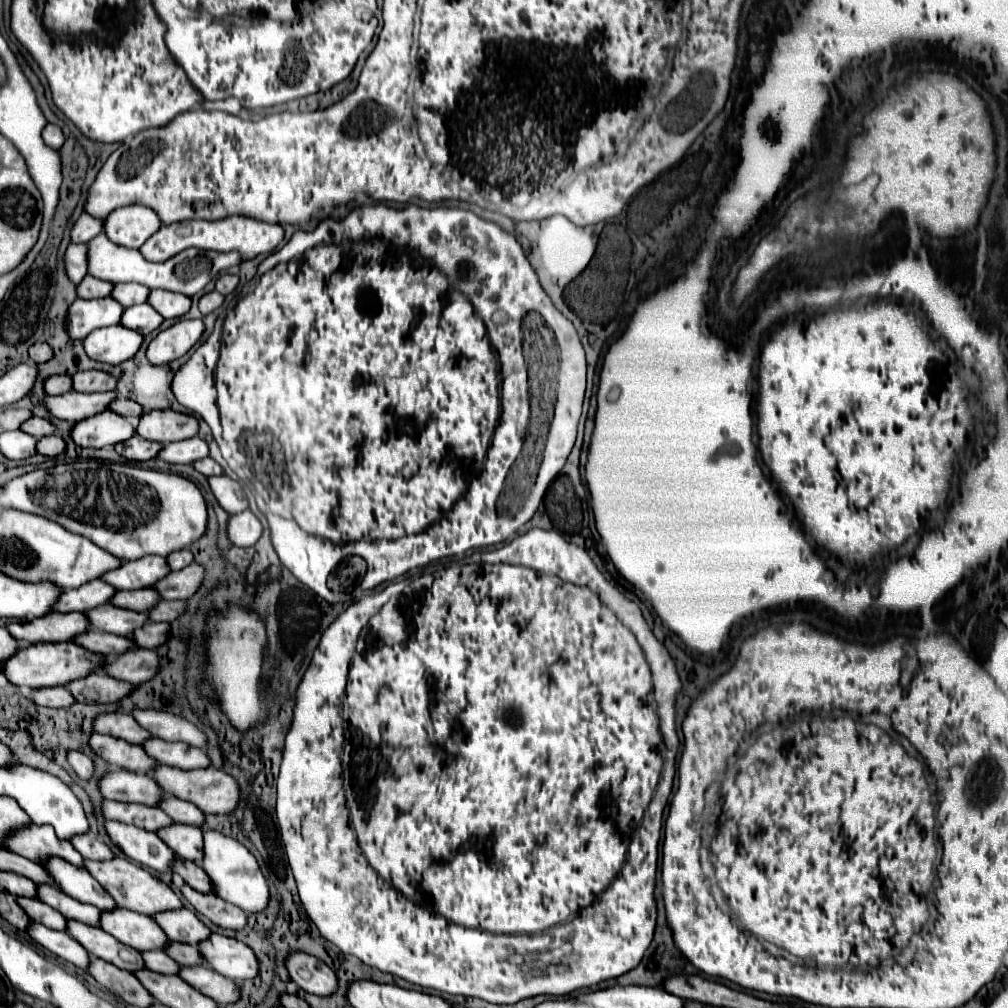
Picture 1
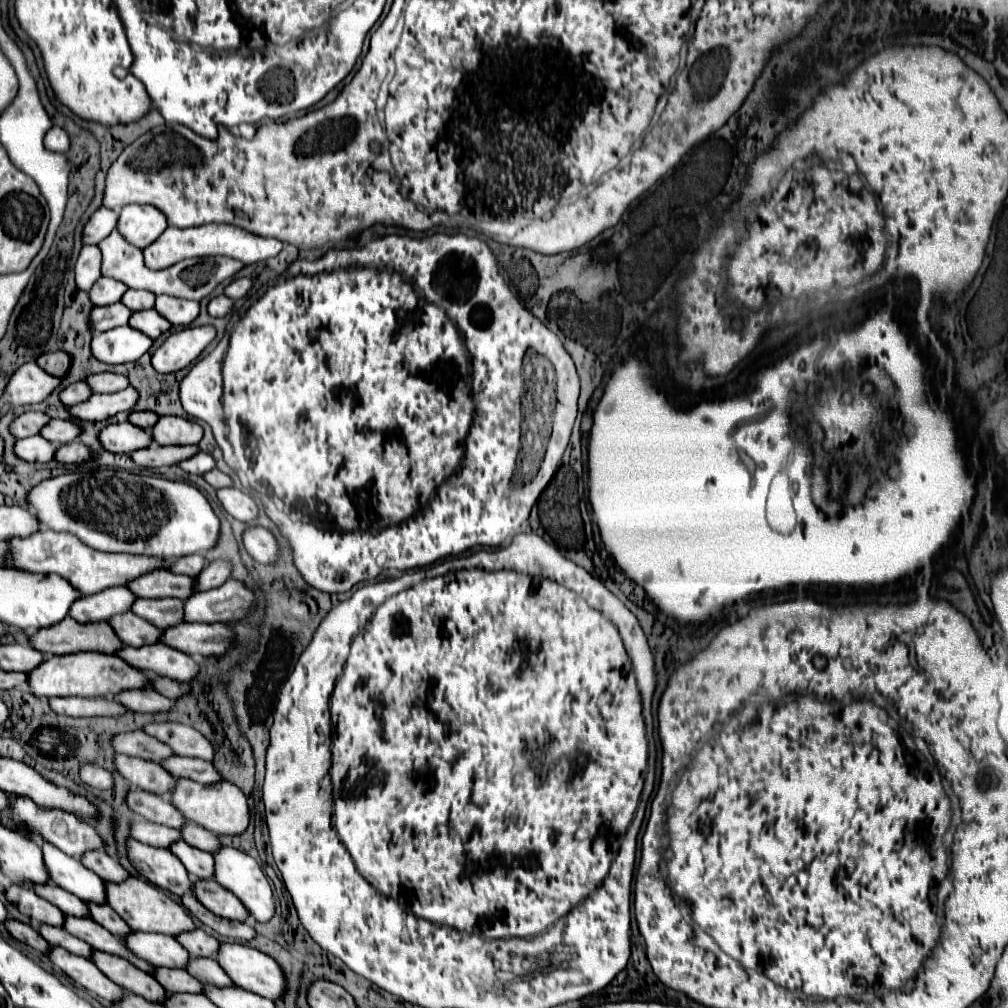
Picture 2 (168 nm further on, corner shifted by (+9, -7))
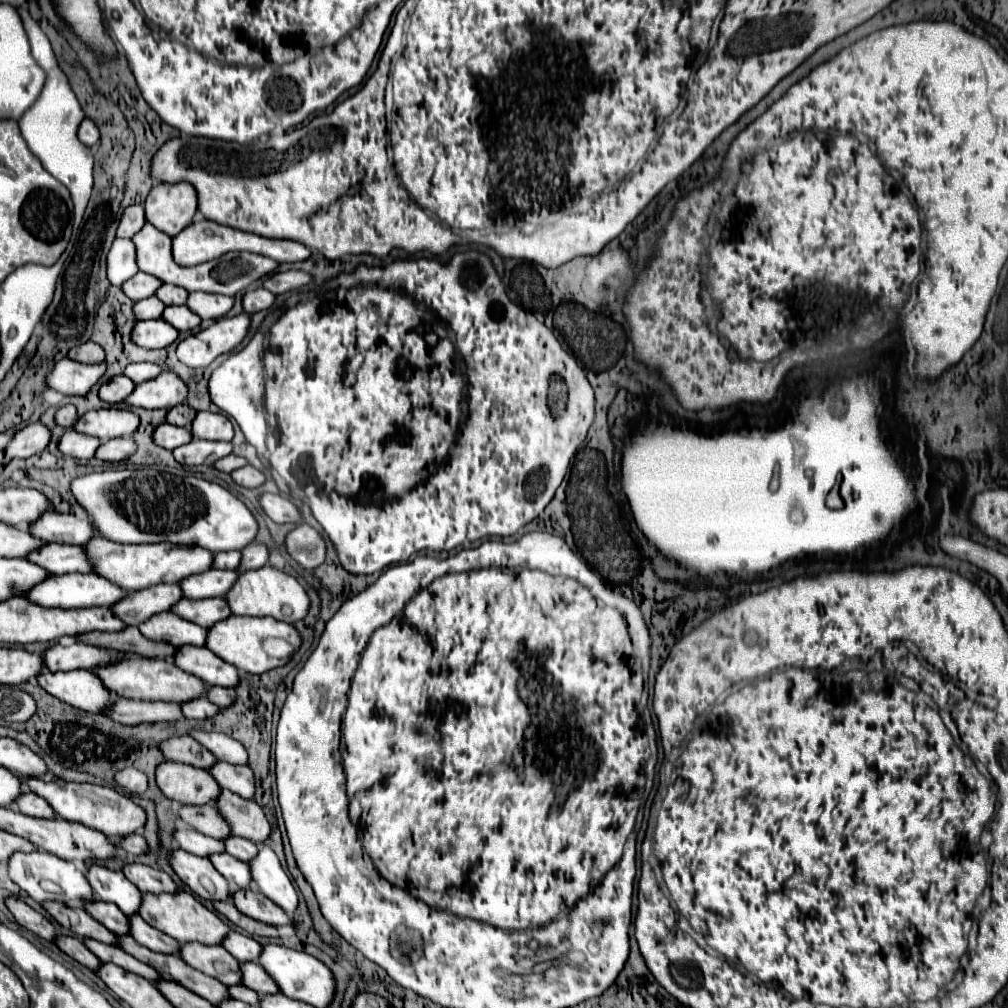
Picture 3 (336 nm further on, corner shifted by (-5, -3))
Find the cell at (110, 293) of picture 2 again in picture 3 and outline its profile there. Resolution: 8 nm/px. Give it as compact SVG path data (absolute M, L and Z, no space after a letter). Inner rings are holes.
M136 273L132 279L128 279L122 289L124 293L134 299L134 301L142 301L146 297L152 297L154 291L158 291L158 287L164 285L160 279L156 279L154 275L148 275L148 273Z

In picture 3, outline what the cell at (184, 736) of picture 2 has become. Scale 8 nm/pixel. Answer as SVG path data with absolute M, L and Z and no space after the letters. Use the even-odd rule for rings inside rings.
M192 731L190 733L196 741L200 741L210 753L216 755L218 761L234 763L234 765L246 765L248 763L248 751L238 743L236 739L224 735L224 733L206 733L206 731Z

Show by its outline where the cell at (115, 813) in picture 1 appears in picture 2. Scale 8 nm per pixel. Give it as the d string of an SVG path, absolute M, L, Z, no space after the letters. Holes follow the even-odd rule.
M134 821L130 825L130 835L146 845L152 845L152 847L170 847L174 841L180 839L180 831L172 829L172 827L166 827L166 825L156 825L156 823L150 823L150 821Z

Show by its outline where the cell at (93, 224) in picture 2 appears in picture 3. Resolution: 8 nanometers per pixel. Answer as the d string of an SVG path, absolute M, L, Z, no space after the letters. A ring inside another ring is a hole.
M130 205L122 219L120 219L120 225L118 225L118 233L116 237L126 237L126 239L132 239L146 223L146 215L144 215L144 207L142 205Z

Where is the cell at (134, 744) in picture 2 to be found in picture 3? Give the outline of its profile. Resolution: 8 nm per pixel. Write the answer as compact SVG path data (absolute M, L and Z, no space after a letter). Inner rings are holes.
M188 735L174 737L162 743L162 753L168 761L192 765L198 769L210 769L214 763L218 763L218 759L214 759L214 755L206 751L206 747L202 747L198 741L194 741Z

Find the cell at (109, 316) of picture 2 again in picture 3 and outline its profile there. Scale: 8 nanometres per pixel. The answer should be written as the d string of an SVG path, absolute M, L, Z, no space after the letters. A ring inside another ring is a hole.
M148 297L148 299L142 299L142 301L138 301L134 305L134 315L140 321L142 319L158 319L158 317L162 317L162 311L164 309L166 309L166 305L160 299Z

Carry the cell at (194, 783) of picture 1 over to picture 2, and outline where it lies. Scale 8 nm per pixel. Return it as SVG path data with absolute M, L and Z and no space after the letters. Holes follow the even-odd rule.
M176 779L174 791L170 791L172 805L182 811L186 821L194 821L204 829L216 835L240 835L248 827L248 803L244 793L230 781L216 781L216 783L196 783L192 779Z

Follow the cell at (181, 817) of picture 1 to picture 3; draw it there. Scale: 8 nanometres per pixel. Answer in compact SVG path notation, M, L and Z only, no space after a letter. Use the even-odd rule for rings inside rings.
M228 837L224 841L224 845L226 845L226 851L232 857L236 857L240 861L246 861L246 863L250 859L254 859L254 855L258 855L258 845L248 841L248 839L242 839L242 837Z

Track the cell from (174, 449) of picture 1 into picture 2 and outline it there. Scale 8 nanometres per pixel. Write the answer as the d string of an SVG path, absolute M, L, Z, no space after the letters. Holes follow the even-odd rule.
M198 451L196 455L192 455L192 459L186 459L186 461L180 461L178 463L180 469L184 469L186 473L194 473L194 475L202 475L210 469L214 469L214 459L212 455L204 453L204 451Z

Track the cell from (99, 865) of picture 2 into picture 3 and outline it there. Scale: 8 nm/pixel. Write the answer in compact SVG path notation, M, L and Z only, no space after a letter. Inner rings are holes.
M128 863L124 867L124 875L142 891L142 893L178 893L180 887L176 881L160 869L142 865L142 863Z

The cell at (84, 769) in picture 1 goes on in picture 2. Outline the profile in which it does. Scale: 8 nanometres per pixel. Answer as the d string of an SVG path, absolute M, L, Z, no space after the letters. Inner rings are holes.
M84 765L80 767L80 779L92 789L110 789L112 787L112 773L98 767L98 765Z

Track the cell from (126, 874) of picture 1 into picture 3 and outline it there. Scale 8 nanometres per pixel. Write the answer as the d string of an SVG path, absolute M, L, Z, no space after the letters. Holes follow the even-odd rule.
M180 891L176 895L162 893L162 895L144 895L140 905L140 917L156 927L158 931L174 937L180 943L202 943L202 945L222 945L222 939L230 933L230 927L210 909L206 909L198 899L194 899L190 893Z

